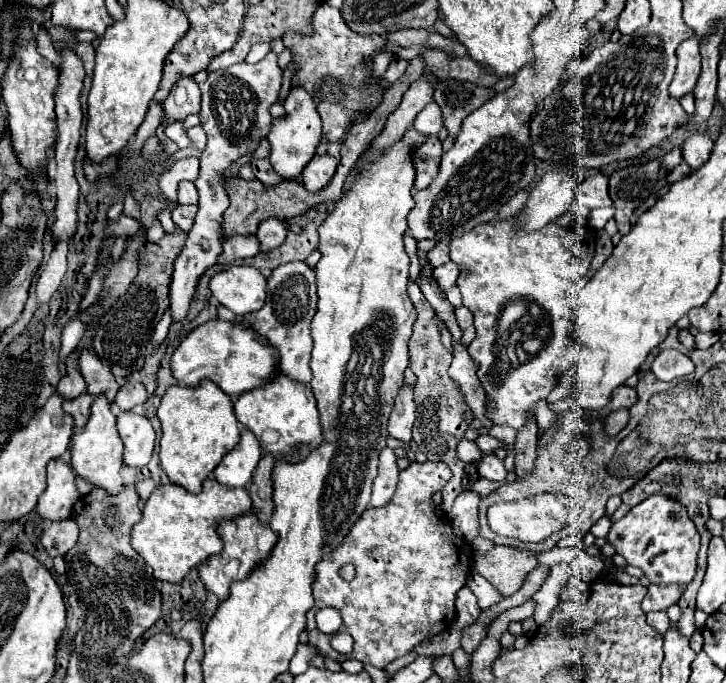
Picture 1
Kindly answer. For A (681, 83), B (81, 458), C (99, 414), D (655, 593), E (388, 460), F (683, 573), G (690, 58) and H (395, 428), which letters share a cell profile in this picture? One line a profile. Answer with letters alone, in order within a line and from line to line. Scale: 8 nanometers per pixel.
A G
B C
D
E
F
H

